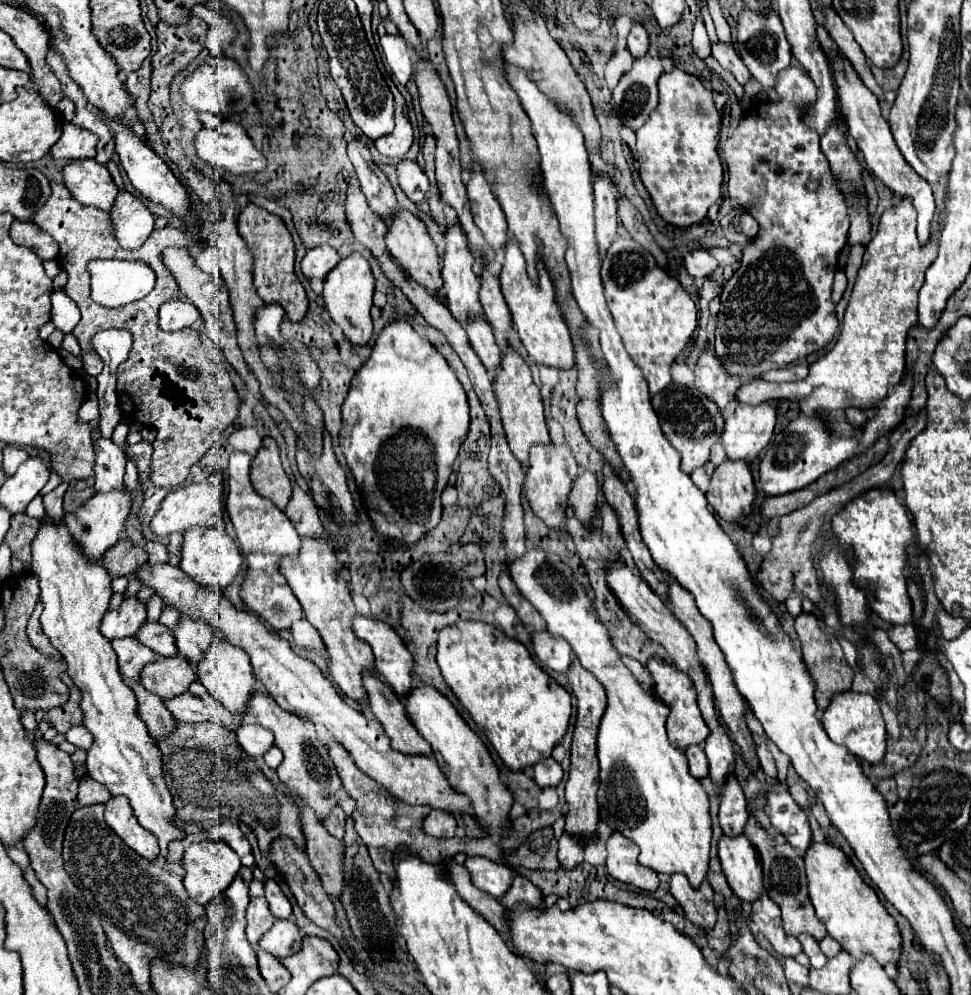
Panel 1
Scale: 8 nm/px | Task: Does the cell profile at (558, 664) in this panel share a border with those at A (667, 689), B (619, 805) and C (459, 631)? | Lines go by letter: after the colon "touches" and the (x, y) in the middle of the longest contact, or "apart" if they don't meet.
A: apart
B: touches (563, 640)
C: touches (538, 664)

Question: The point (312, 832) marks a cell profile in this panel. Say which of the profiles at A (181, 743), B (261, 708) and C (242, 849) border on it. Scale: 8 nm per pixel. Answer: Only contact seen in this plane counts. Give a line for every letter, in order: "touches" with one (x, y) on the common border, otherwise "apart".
A: touches (301, 828)
B: touches (312, 810)
C: apart

